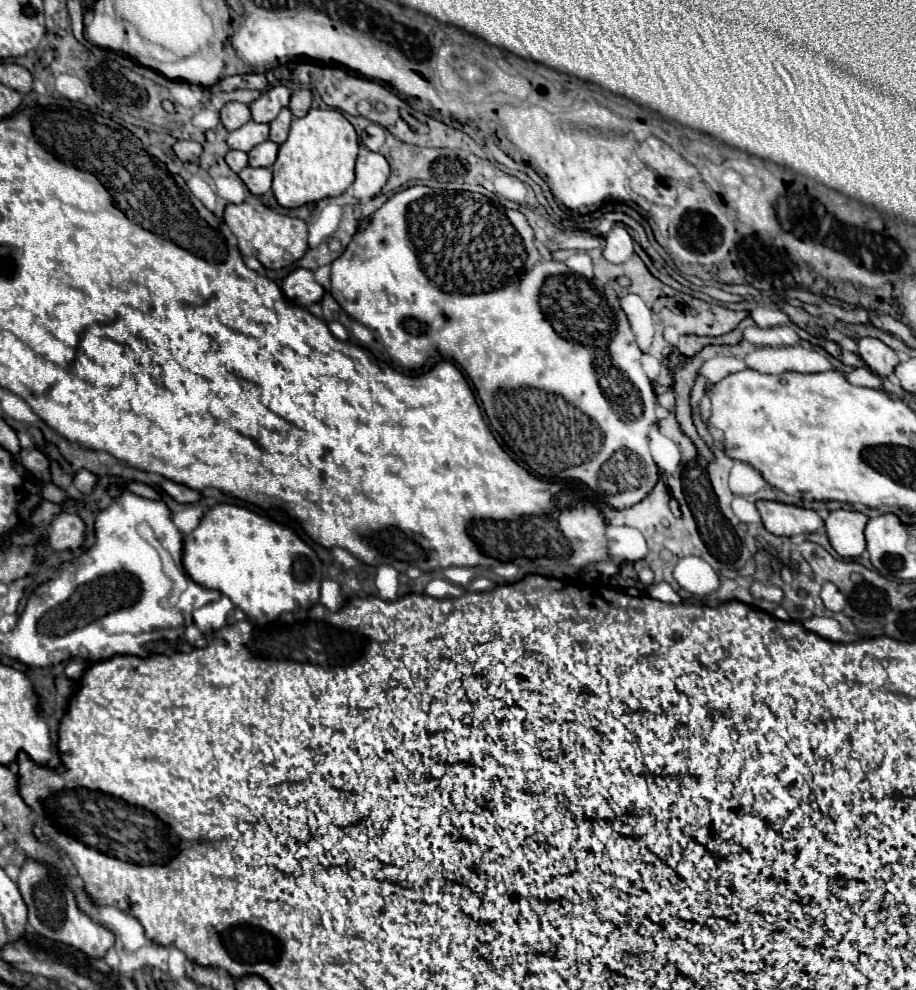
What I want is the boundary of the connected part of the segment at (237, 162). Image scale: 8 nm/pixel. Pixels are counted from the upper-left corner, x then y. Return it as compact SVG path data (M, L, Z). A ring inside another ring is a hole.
M229 150L225 156L225 162L233 172L241 172L247 166L247 154L239 150Z

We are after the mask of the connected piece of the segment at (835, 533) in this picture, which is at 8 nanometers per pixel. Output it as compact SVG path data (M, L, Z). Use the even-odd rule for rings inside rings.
M833 510L825 520L827 536L833 550L843 558L857 558L865 552L865 530L867 516L855 510Z

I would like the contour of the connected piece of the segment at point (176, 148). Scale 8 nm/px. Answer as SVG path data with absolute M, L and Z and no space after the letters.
M179 140L179 142L173 144L173 152L175 152L175 156L177 156L179 160L183 160L183 162L195 162L195 164L197 164L203 148L201 148L201 144L197 144L197 142Z

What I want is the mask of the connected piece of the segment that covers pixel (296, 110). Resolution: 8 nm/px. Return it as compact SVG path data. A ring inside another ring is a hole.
M301 88L301 90L295 90L291 94L291 102L289 102L289 110L293 116L305 116L307 110L311 108L311 92L307 88Z

